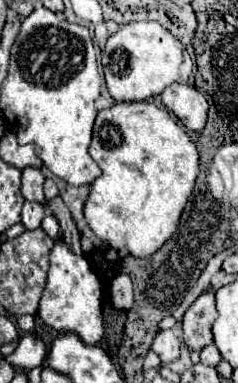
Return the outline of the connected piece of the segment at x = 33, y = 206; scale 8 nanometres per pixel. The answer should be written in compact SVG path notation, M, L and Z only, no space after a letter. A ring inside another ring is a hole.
M25 201L23 211L21 211L21 223L23 223L23 227L27 231L37 229L41 225L43 217L45 217L45 207L41 203L29 203L29 201Z

